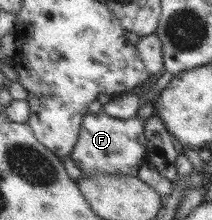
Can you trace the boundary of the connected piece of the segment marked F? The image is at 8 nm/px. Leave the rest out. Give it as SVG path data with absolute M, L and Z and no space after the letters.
M103 111L87 113L83 116L77 143L70 153L71 159L80 171L88 175L110 173L136 176L140 163L147 158L145 130L146 119L137 115L129 119L117 119Z

